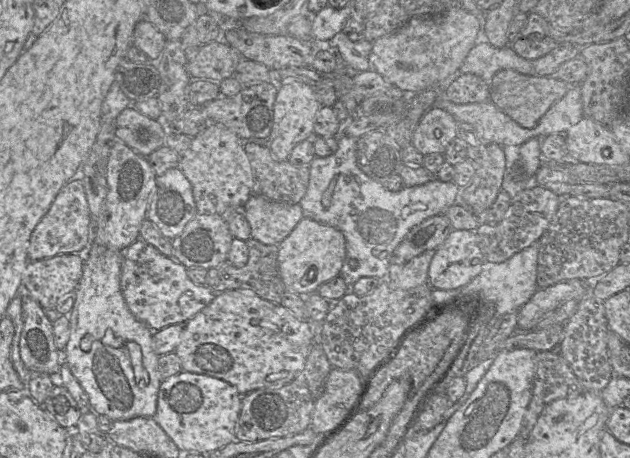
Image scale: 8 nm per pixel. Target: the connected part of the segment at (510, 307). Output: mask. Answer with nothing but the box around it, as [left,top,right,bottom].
[432,241,538,320]

